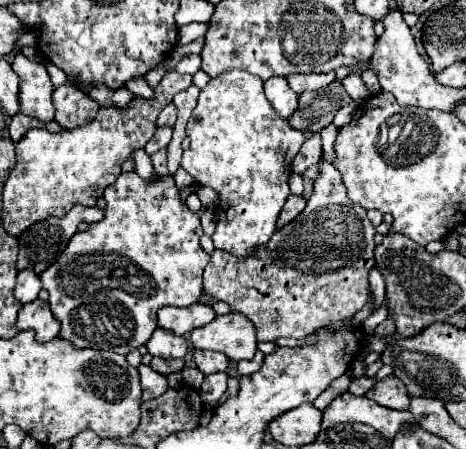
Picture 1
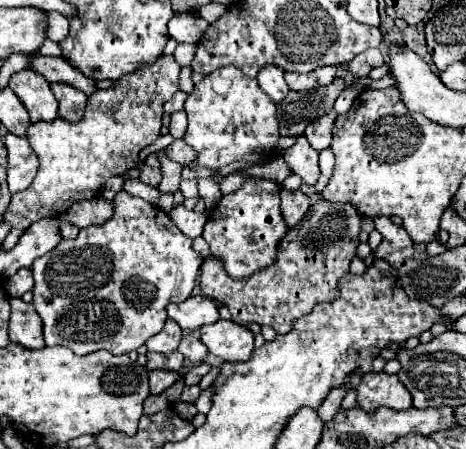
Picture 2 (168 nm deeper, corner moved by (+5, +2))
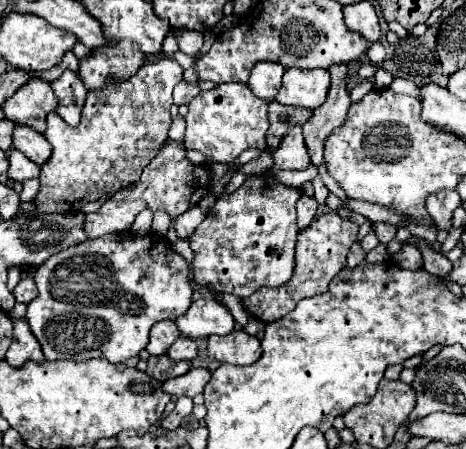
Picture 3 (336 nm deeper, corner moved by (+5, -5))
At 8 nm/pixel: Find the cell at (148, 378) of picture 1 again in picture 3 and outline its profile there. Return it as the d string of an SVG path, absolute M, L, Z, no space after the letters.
M192 368L184 376L178 378L168 378L162 382L162 390L170 396L190 396L194 398L196 394L202 394L204 384L210 380L210 372L206 368Z

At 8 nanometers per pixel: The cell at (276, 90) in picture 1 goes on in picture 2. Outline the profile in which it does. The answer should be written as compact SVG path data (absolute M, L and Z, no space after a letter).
M264 65L264 69L260 69L260 73L256 75L262 91L268 93L268 97L274 101L274 103L280 103L286 93L290 91L284 77L282 77L282 69L276 67L276 65Z

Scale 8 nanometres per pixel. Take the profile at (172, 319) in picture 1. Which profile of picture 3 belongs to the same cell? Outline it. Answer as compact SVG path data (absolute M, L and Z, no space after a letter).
M214 298L194 300L186 314L176 318L180 334L188 338L208 338L212 334L228 334L234 328L234 318L230 310L218 304Z

